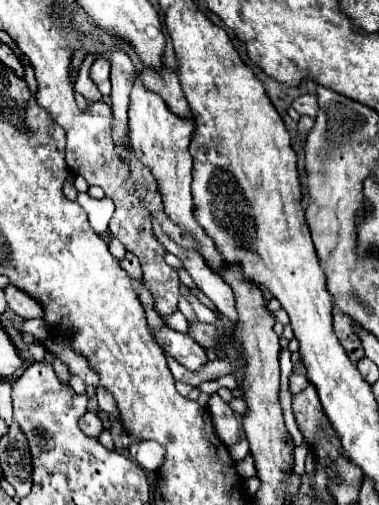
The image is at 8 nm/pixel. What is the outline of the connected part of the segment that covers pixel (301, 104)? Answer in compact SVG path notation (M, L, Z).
M306 93L306 95L300 95L298 99L292 101L292 107L300 113L300 115L308 115L308 117L316 117L316 111L318 111L318 103L316 103L316 95L312 93Z

